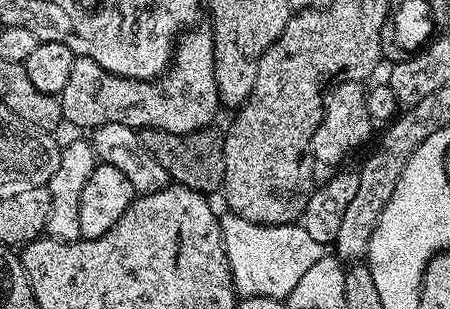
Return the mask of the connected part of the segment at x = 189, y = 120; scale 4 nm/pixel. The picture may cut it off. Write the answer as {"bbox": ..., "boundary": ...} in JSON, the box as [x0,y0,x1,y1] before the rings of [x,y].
{"bbox":[59,27,222,135],"boundary":[[[195,27],[178,38],[169,70],[156,79],[128,79],[103,69],[87,57],[76,56],[71,65],[71,77],[59,96],[64,122],[86,129],[99,125],[154,127],[180,135],[206,130],[222,102],[215,81],[213,32]]]}

